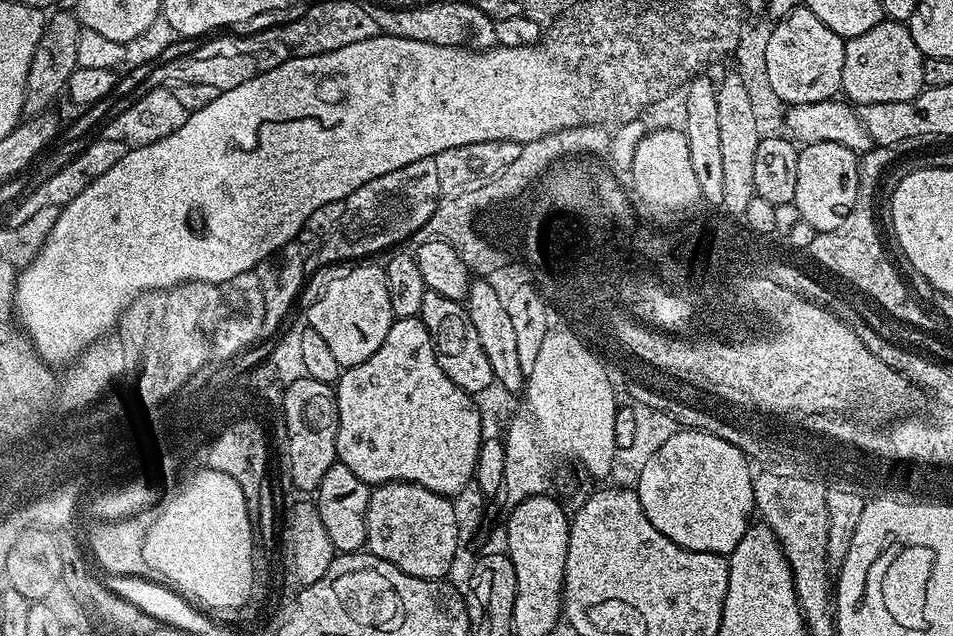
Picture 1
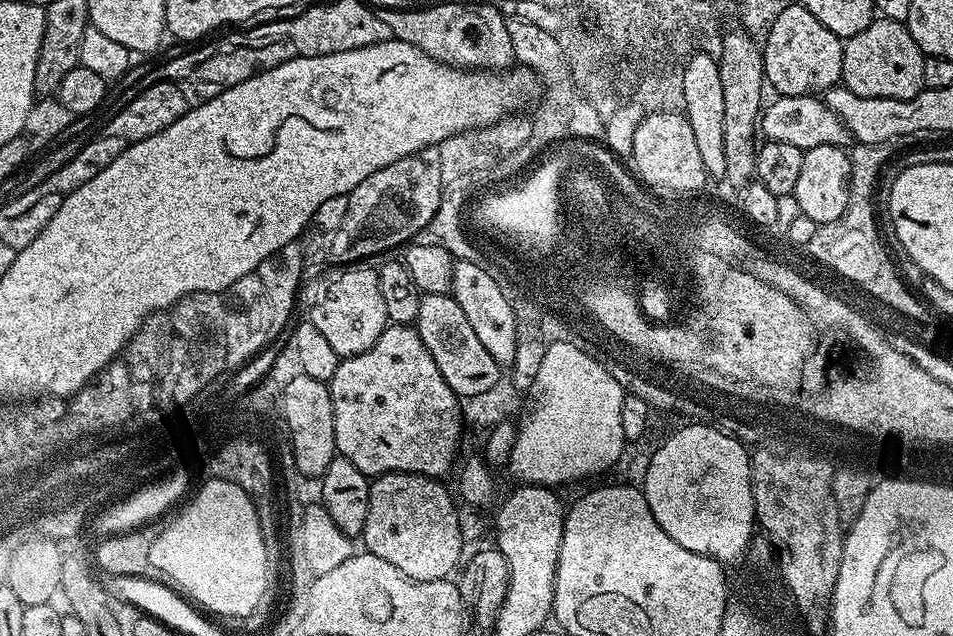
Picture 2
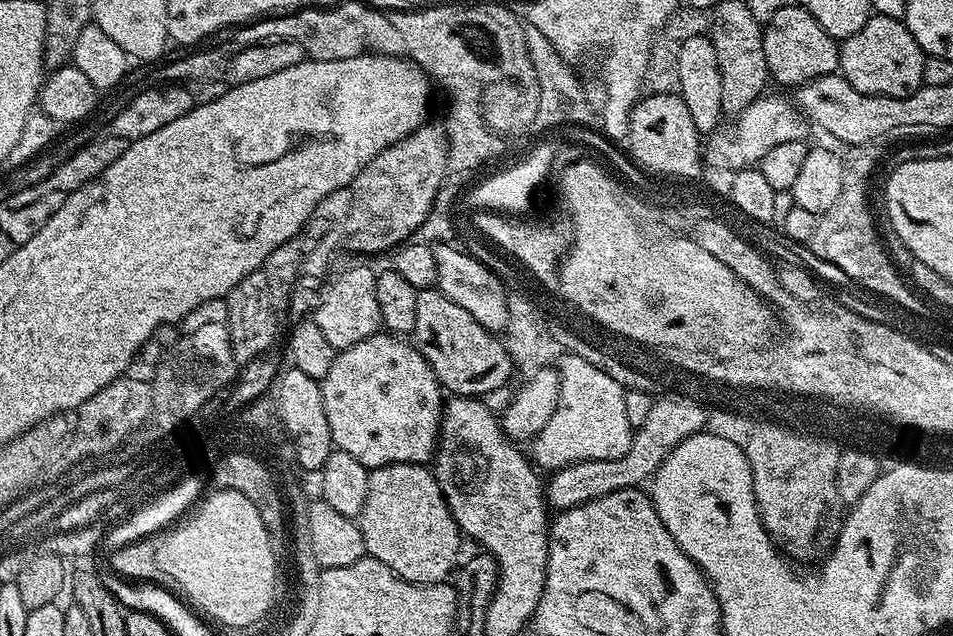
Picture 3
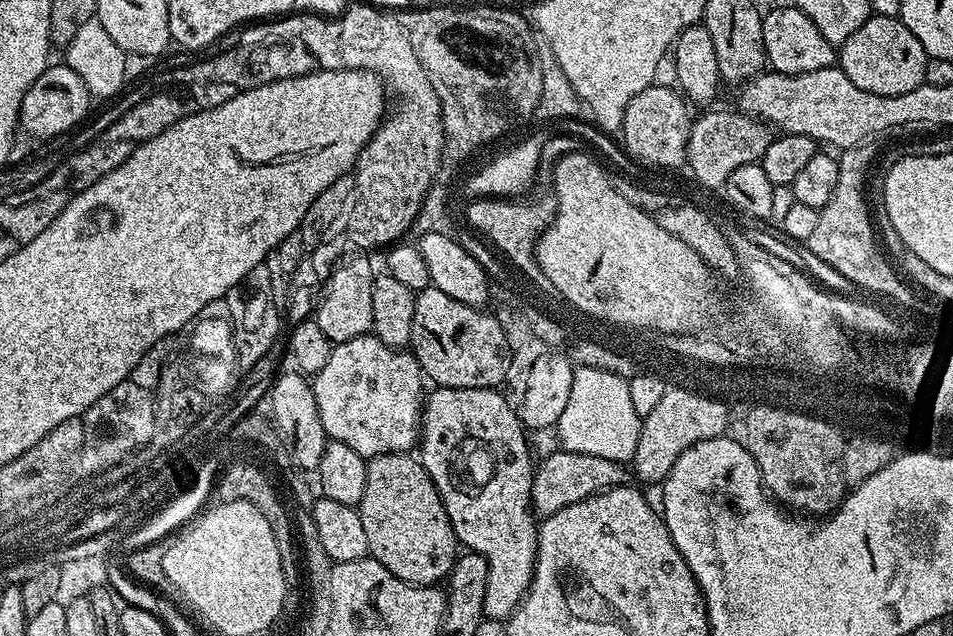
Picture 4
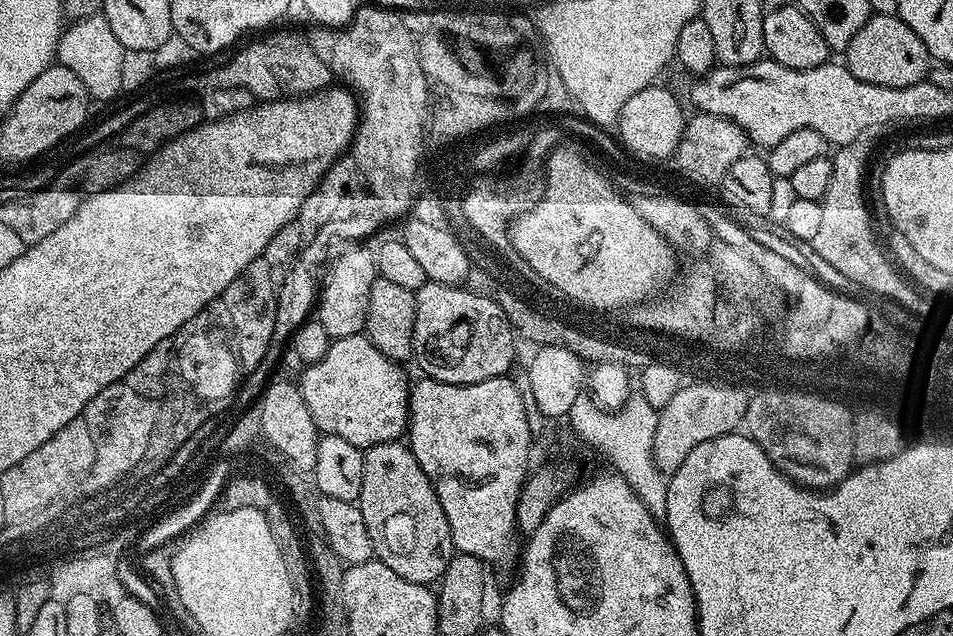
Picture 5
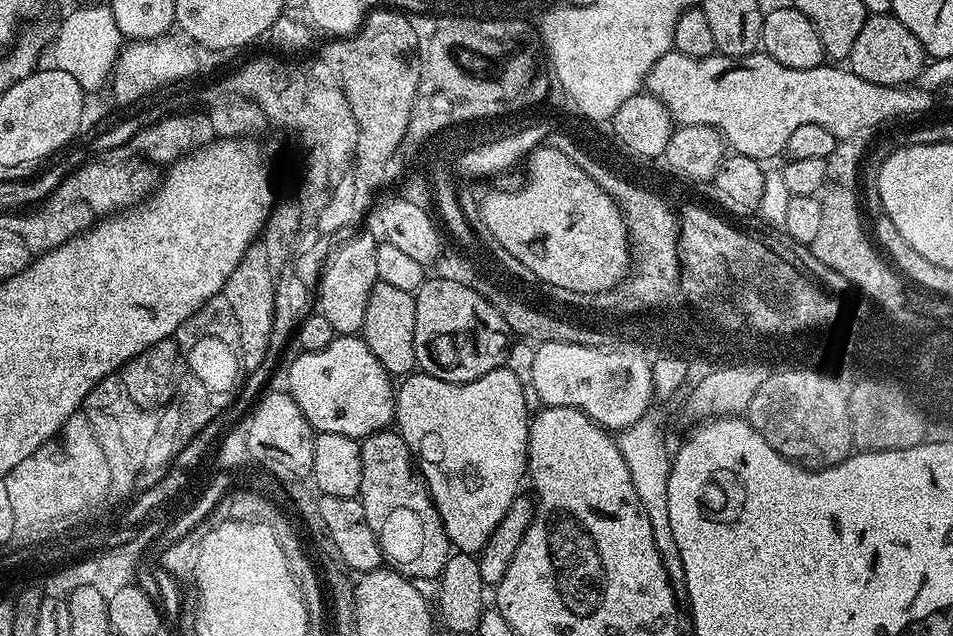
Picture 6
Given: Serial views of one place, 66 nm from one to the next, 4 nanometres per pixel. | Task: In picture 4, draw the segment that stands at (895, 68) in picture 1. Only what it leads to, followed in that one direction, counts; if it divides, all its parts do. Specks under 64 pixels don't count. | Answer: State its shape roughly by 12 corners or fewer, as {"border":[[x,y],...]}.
{"border":[[869,15],[838,48],[858,90],[925,84],[922,42],[894,16]]}

